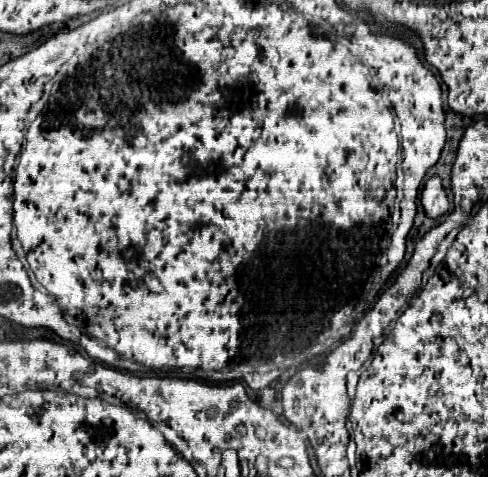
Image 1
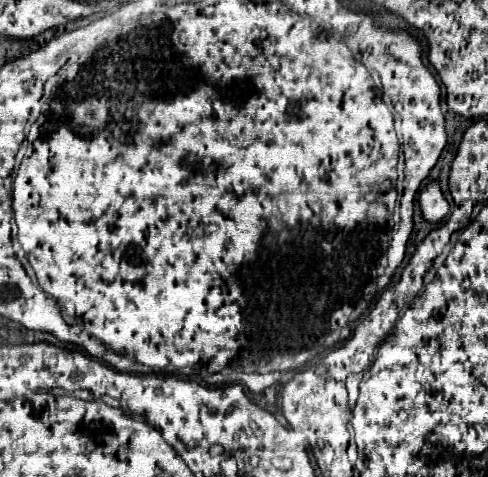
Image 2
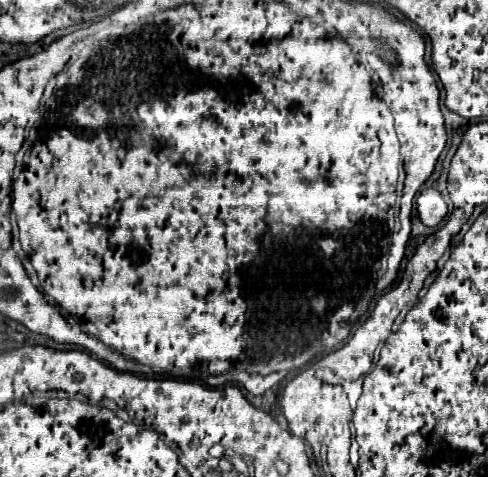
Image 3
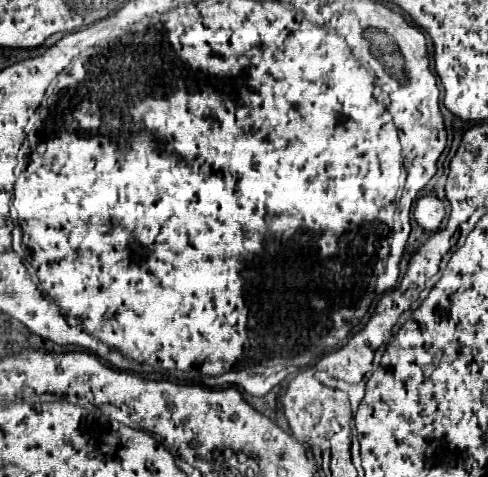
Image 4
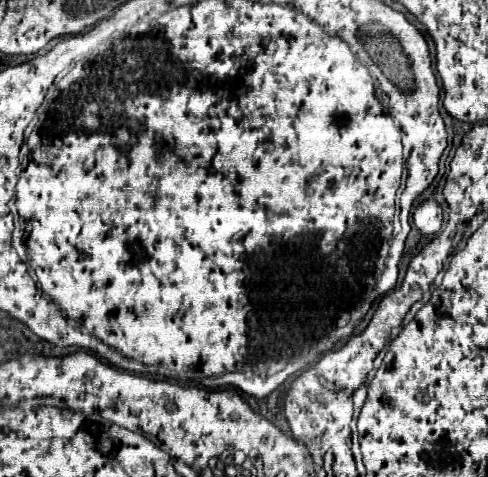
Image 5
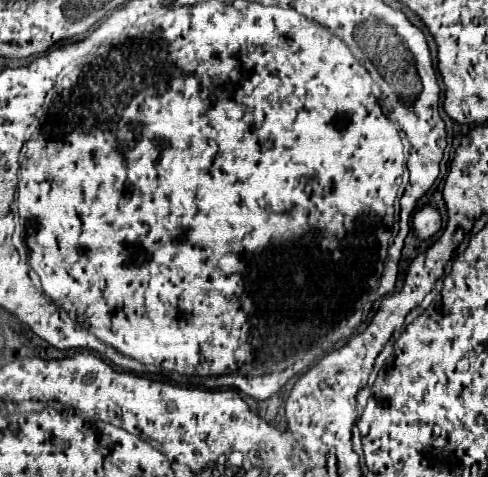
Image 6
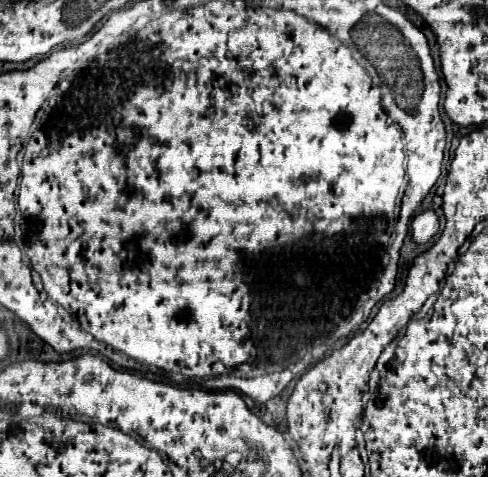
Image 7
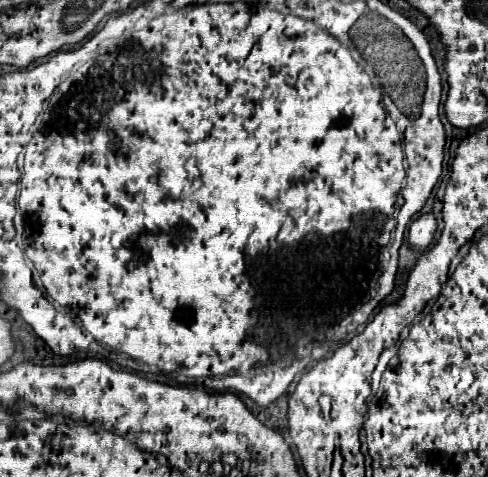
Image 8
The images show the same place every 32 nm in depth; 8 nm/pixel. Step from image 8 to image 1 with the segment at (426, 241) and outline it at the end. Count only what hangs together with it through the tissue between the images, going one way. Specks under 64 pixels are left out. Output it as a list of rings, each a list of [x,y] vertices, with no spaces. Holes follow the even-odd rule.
[[[432,176],[428,178],[422,194],[420,194],[420,204],[426,212],[428,218],[440,218],[448,212],[450,208],[450,202],[446,198],[446,190],[442,188],[442,180],[438,176]]]

